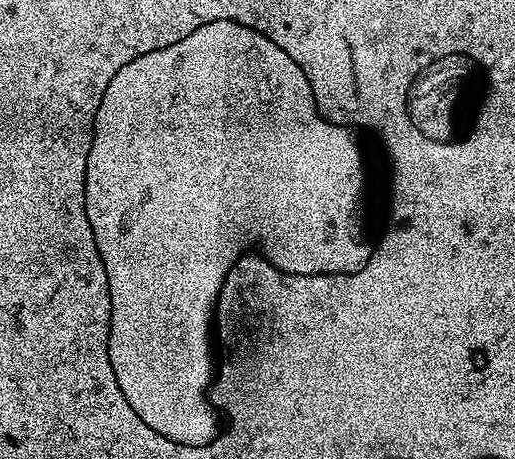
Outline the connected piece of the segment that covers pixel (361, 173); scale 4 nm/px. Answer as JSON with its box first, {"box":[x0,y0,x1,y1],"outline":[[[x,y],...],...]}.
{"box":[85,21,377,437],"outline":[[[235,21],[224,23],[223,31],[225,31],[226,37],[229,38],[229,43],[212,43],[212,38],[207,37],[203,41],[196,43],[194,47],[190,47],[189,45],[181,44],[180,41],[175,41],[175,45],[167,45],[165,51],[143,53],[142,55],[126,58],[122,62],[119,73],[115,73],[115,77],[111,77],[111,81],[107,85],[107,93],[103,93],[103,97],[96,100],[95,110],[91,116],[91,134],[89,136],[89,152],[87,153],[87,169],[85,170],[85,212],[87,213],[87,221],[93,230],[93,240],[97,246],[97,254],[101,256],[101,264],[105,266],[104,286],[106,288],[109,287],[109,343],[107,342],[109,364],[115,373],[115,381],[119,385],[127,405],[137,409],[139,421],[147,423],[150,431],[158,431],[160,435],[166,437],[180,436],[181,419],[187,418],[192,413],[193,403],[197,407],[201,407],[205,403],[204,393],[197,391],[197,382],[208,377],[208,367],[213,363],[212,357],[209,356],[209,318],[213,315],[213,307],[215,311],[215,304],[222,294],[227,282],[227,276],[234,270],[233,262],[244,251],[249,251],[252,247],[261,246],[260,254],[264,258],[268,259],[274,267],[292,275],[343,275],[346,273],[364,272],[369,266],[373,256],[373,249],[377,242],[377,193],[375,190],[375,179],[371,174],[370,168],[369,171],[365,168],[365,155],[361,152],[361,143],[349,132],[352,130],[346,124],[333,123],[325,118],[322,108],[319,106],[319,101],[307,81],[307,73],[303,73],[301,66],[295,61],[291,61],[291,57],[287,53],[283,53],[283,49],[279,49],[279,45],[275,45],[275,41],[271,41],[266,35],[258,35],[255,31],[243,30]]]}

